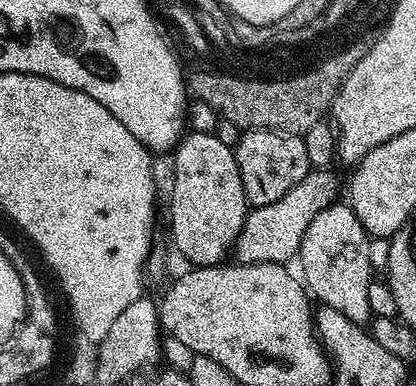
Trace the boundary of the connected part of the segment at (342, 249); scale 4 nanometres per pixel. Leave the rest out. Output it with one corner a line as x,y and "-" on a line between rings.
335,203
320,211
320,215
308,223
308,231
297,255
297,260
302,261
300,277
309,296
315,302
340,311
340,315
346,315
352,323
360,326
365,326
372,317
368,307
368,287
372,280
369,246
370,237
349,204

